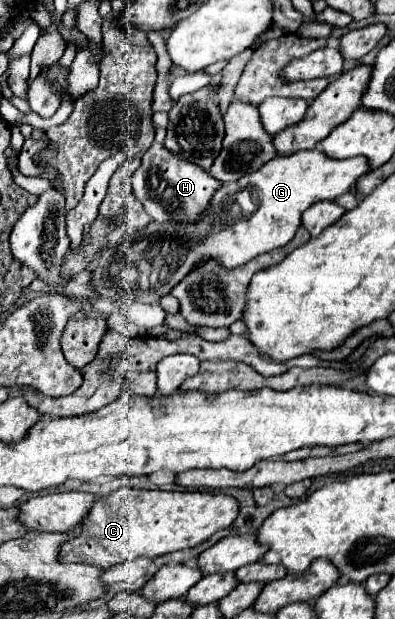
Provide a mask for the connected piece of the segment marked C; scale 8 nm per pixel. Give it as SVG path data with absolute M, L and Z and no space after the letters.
M124 487L100 499L86 523L74 531L74 539L62 545L62 561L86 561L100 567L114 567L124 561L148 555L158 557L180 549L196 547L220 529L228 529L238 517L238 501L232 495L200 491L162 491Z

